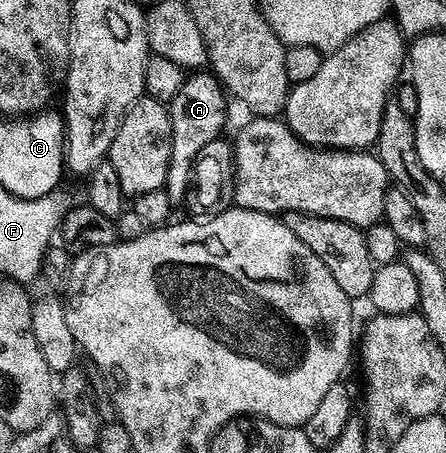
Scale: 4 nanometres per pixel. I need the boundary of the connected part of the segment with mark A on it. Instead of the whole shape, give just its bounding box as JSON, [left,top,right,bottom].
[163,70,226,206]

